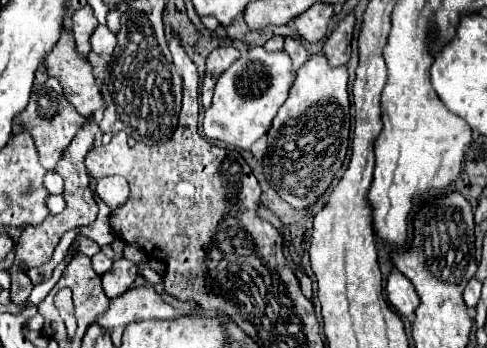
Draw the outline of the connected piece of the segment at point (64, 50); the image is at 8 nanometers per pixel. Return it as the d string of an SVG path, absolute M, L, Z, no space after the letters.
M63 28L55 50L47 54L47 60L43 60L43 64L47 68L47 74L61 82L65 98L81 116L89 118L97 108L105 108L101 90L95 86L95 78L91 74L91 66L77 54L69 30Z

